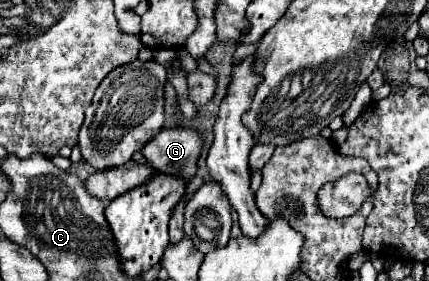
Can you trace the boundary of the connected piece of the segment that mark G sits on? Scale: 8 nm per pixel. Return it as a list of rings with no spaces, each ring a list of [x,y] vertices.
[[[163,129],[147,147],[145,159],[165,175],[191,181],[197,173],[197,159],[203,151],[203,137],[193,129]]]

